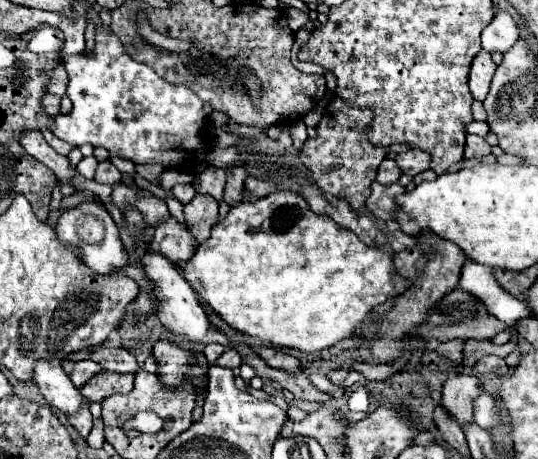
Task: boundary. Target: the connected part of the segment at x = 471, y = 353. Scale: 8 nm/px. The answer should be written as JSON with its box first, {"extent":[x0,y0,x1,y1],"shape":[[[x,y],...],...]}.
{"extent":[463,339,517,367],"shape":[[[469,339],[469,341],[465,341],[465,349],[463,349],[463,353],[465,353],[465,365],[467,367],[473,367],[485,355],[507,357],[515,347],[517,347],[517,339],[511,339],[505,345],[493,345],[491,341],[475,341],[475,339]]]}

